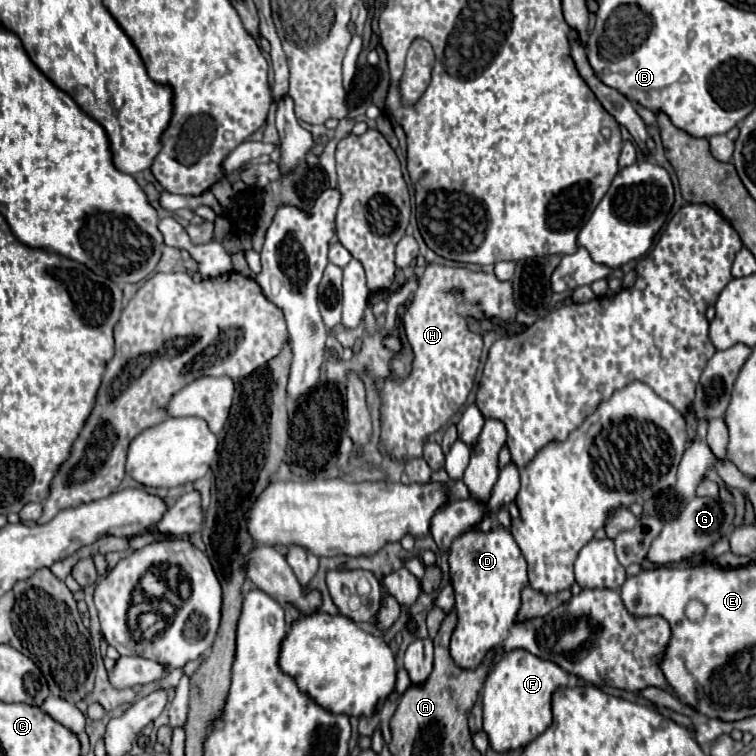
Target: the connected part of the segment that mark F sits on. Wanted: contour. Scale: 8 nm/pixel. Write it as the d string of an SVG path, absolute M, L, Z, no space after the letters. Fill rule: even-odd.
M513 649L509 655L503 655L491 669L483 687L483 729L489 735L489 743L495 751L503 753L509 749L525 747L537 735L541 735L551 725L551 699L553 693L561 687L565 689L569 681L569 673L553 661L545 661L541 657L531 655L525 649Z

